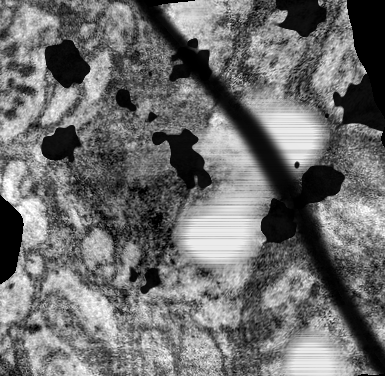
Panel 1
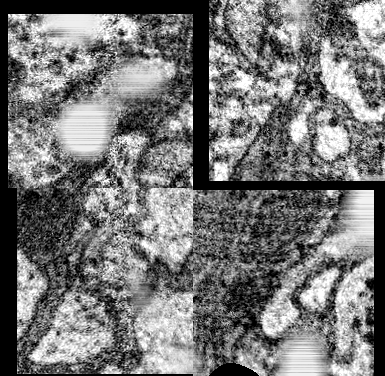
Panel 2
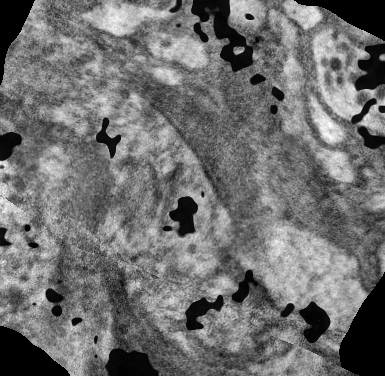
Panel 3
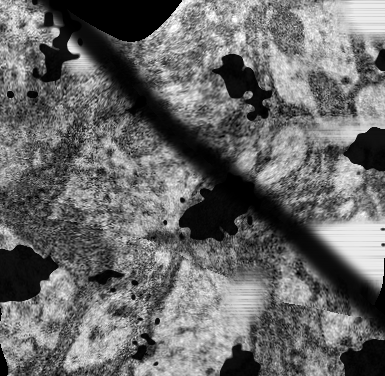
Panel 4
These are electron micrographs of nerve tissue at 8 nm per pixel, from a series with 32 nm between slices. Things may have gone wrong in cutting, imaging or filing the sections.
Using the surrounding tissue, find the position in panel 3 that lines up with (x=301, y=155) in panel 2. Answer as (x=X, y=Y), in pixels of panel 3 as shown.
(x=192, y=84)

